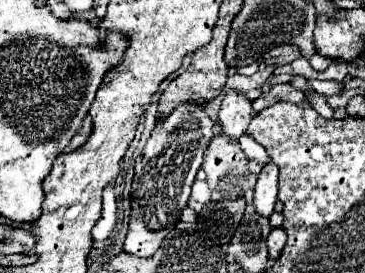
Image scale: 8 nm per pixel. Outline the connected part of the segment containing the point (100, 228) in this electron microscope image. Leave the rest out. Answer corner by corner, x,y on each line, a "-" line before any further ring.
112,187
104,189
104,207
102,207
102,217
98,219
98,223
92,229
92,237
94,241
104,241
110,237
112,229
116,223
116,197

